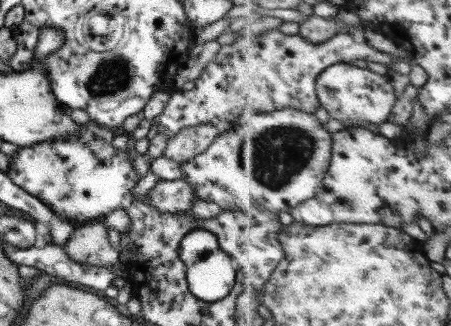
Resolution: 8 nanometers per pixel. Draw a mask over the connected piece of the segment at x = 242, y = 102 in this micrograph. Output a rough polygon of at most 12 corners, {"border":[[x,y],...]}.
{"border":[[347,33],[224,45],[150,122],[220,131],[242,113],[322,107],[318,77],[398,56]]}

